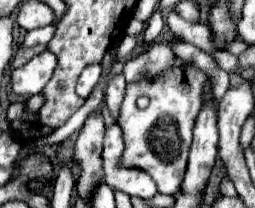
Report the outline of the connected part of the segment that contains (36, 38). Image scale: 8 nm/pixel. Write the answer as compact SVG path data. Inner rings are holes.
M50 24L50 26L44 26L44 28L36 28L36 30L30 30L22 42L22 48L34 48L38 44L48 44L50 38L54 36L54 30L56 26Z

